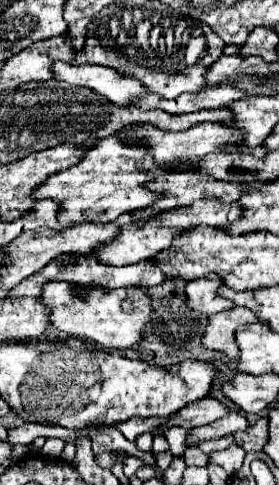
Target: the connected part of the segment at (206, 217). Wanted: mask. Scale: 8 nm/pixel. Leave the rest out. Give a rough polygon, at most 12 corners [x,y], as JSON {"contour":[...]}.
{"contour":[[198,199],[124,227],[92,257],[110,265],[156,257],[190,227],[224,229],[240,203]]}

